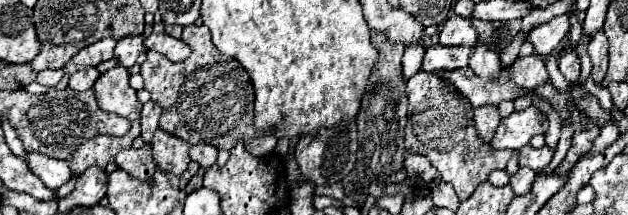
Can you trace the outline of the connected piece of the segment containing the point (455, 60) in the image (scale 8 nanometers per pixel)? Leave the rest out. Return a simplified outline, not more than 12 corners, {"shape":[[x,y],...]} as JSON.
{"shape":[[432,45],[422,69],[462,69],[474,47]]}

